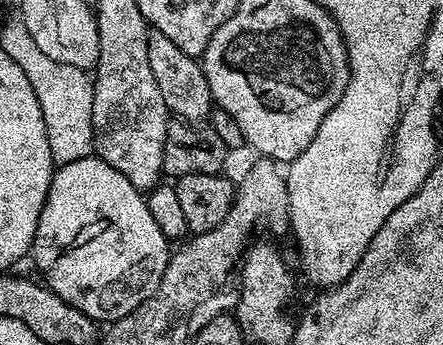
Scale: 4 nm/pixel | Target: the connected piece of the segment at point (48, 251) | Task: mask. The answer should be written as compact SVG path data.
M93 154L82 158L78 162L59 165L53 171L50 190L46 194L46 202L42 206L42 214L38 218L38 230L32 243L30 260L36 263L37 270L44 275L42 277L43 283L51 292L58 294L58 298L62 298L62 302L70 302L70 306L82 310L82 314L86 314L91 320L97 322L120 320L126 314L133 312L142 302L146 302L146 298L150 298L154 294L154 290L158 290L158 286L162 282L162 274L168 265L169 255L170 242L162 234L162 230L158 227L158 222L154 222L154 217L150 215L150 206L145 193L141 189L134 187L130 182L130 178L122 178L122 174L118 174L118 170L114 170L114 166L102 162L99 156Z

